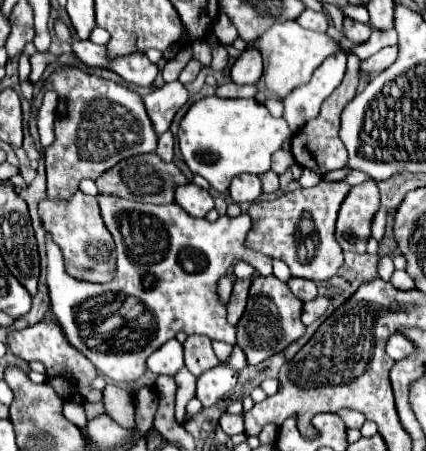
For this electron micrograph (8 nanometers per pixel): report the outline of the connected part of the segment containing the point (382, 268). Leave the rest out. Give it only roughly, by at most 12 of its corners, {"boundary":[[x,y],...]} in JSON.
{"boundary":[[392,255],[378,261],[378,273],[384,281],[390,281],[394,273]]}

